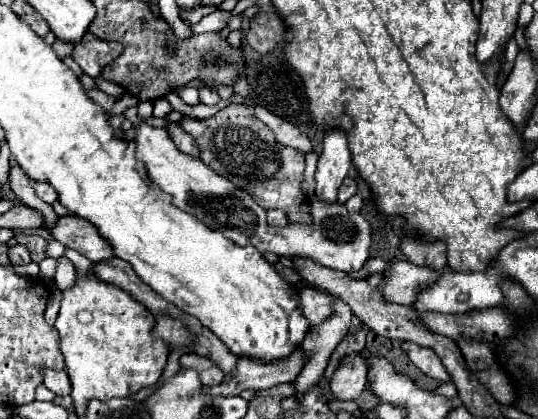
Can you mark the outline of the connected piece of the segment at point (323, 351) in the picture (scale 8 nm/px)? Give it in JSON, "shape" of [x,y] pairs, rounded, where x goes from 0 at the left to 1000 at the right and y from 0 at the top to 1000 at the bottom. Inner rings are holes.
{"shape":[[[619,706],[619,749],[608,764],[600,764],[600,773],[574,783],[563,821],[556,826],[563,831],[563,840],[571,840],[574,859],[563,874],[563,888],[556,888],[556,897],[541,912],[552,945],[563,945],[574,926],[589,921],[619,835],[649,788],[645,773],[652,773],[652,754],[656,745],[649,726]]]}

